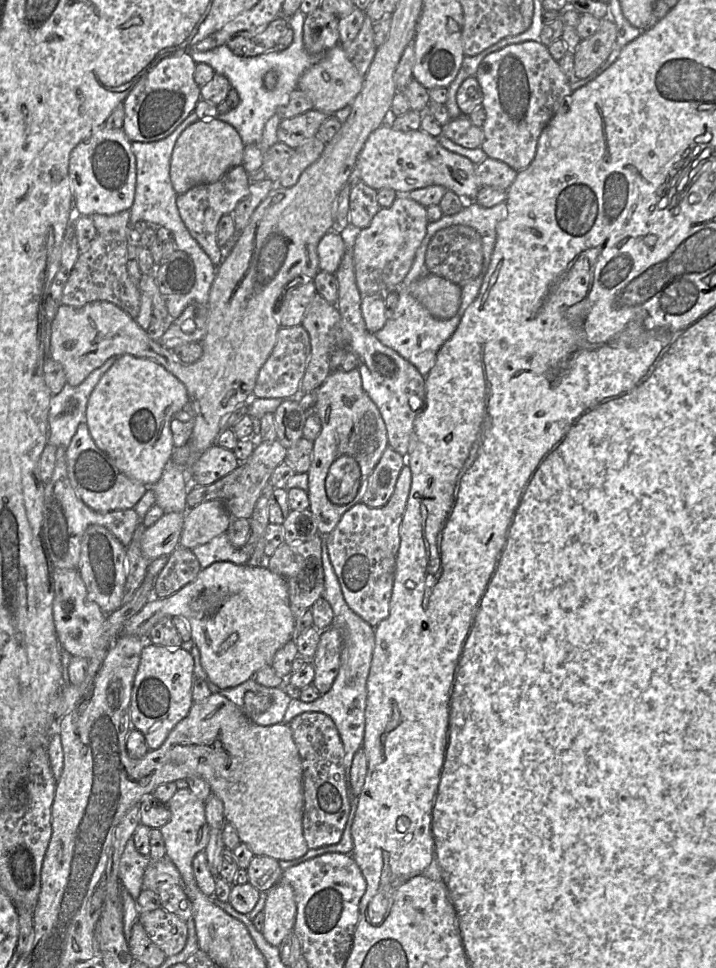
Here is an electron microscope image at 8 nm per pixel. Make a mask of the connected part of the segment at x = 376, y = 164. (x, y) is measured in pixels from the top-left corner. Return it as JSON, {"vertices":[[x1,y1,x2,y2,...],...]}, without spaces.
{"vertices":[[388,122,374,130,358,155,360,179,369,187,380,190,390,188,399,195,432,185,440,185,466,201,474,201,482,187,475,174,475,164,462,155,444,148,437,137,421,129,399,131]]}

